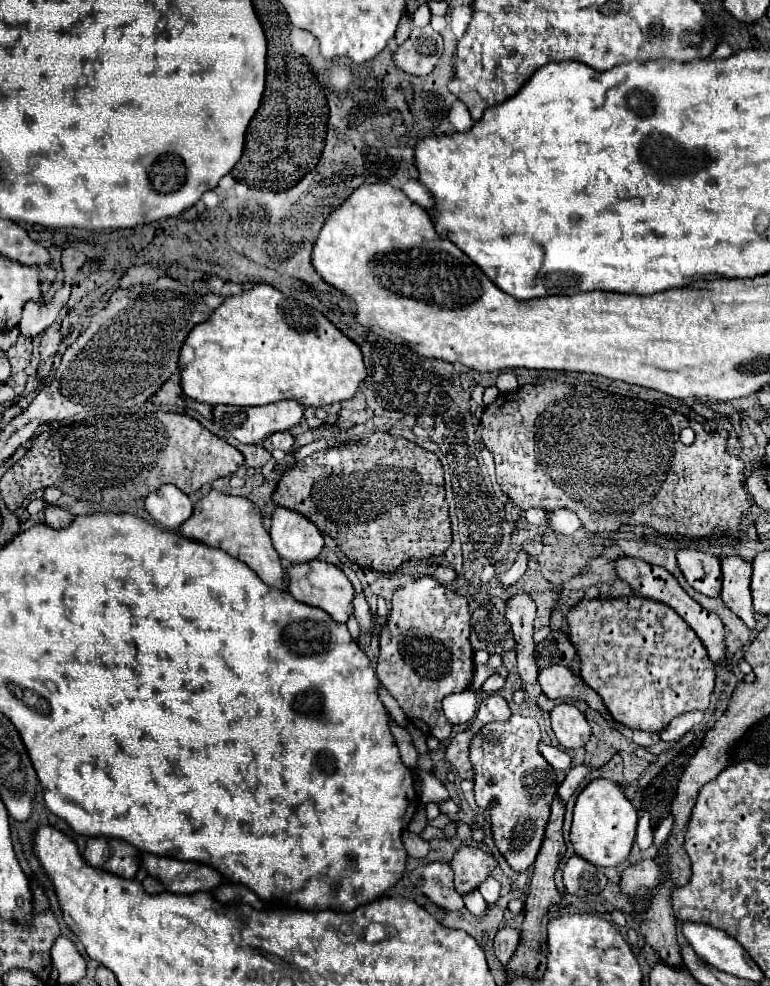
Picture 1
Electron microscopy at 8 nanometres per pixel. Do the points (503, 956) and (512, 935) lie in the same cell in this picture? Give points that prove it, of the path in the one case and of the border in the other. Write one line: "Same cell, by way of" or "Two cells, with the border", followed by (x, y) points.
Same cell, by way of (506, 953)

